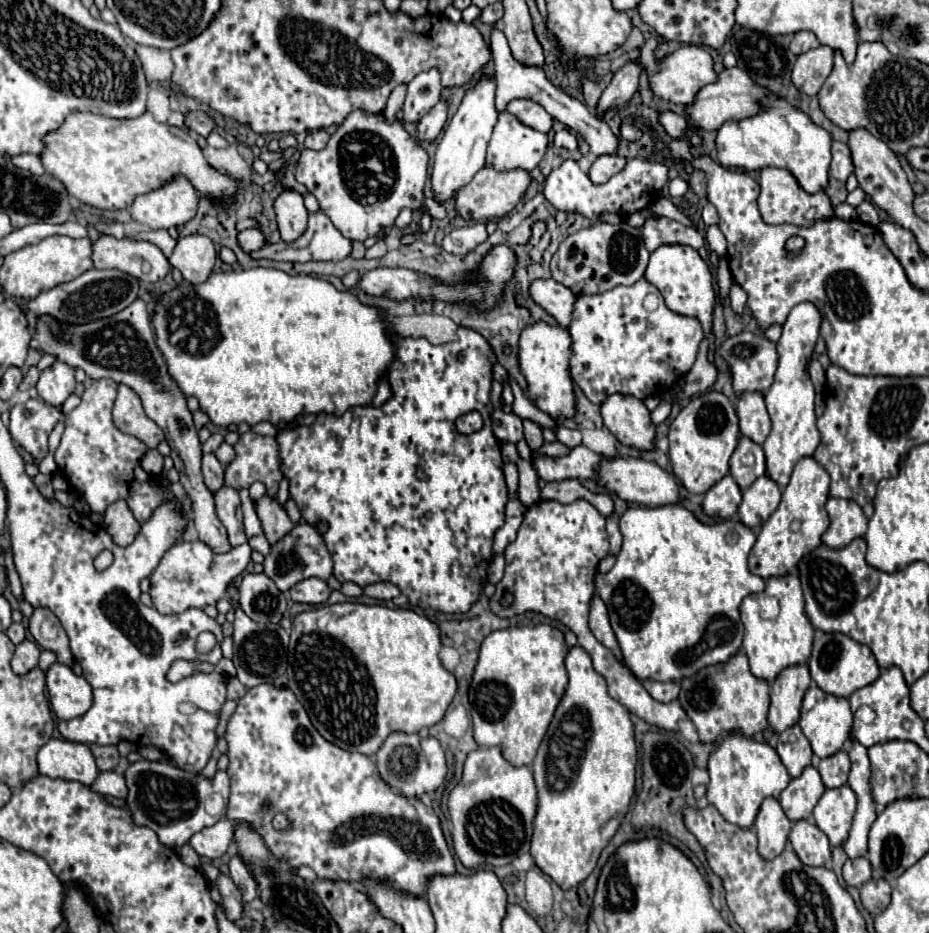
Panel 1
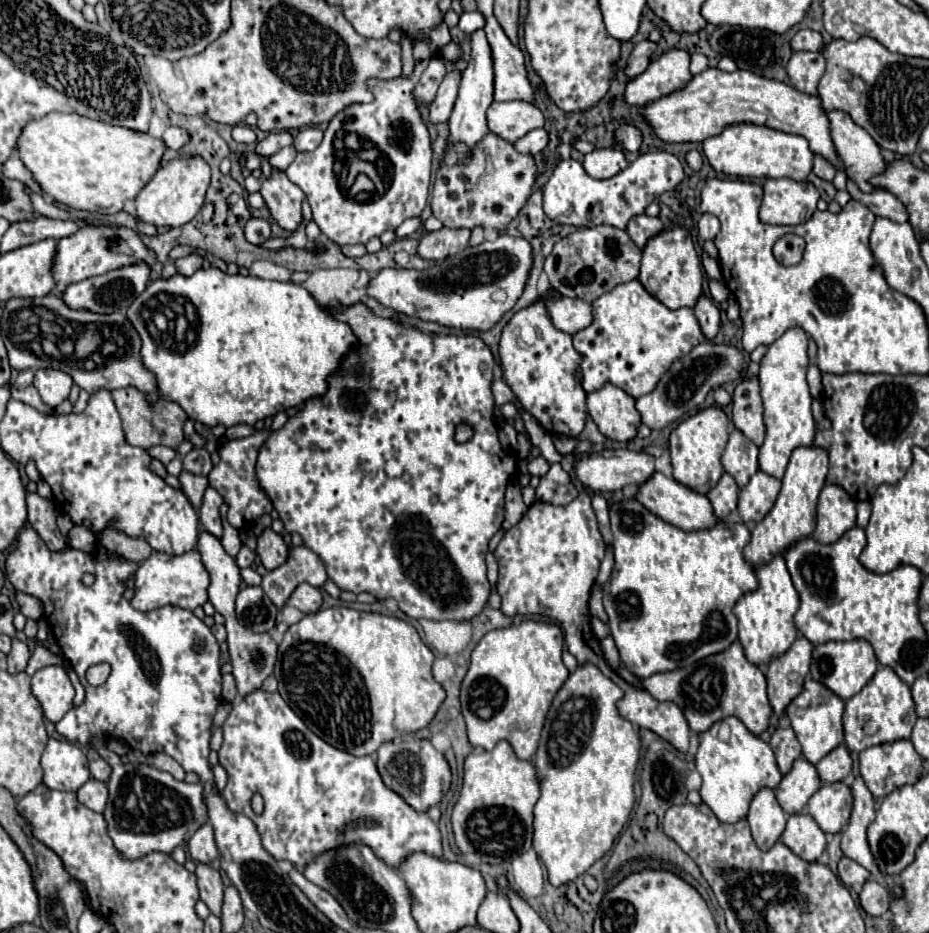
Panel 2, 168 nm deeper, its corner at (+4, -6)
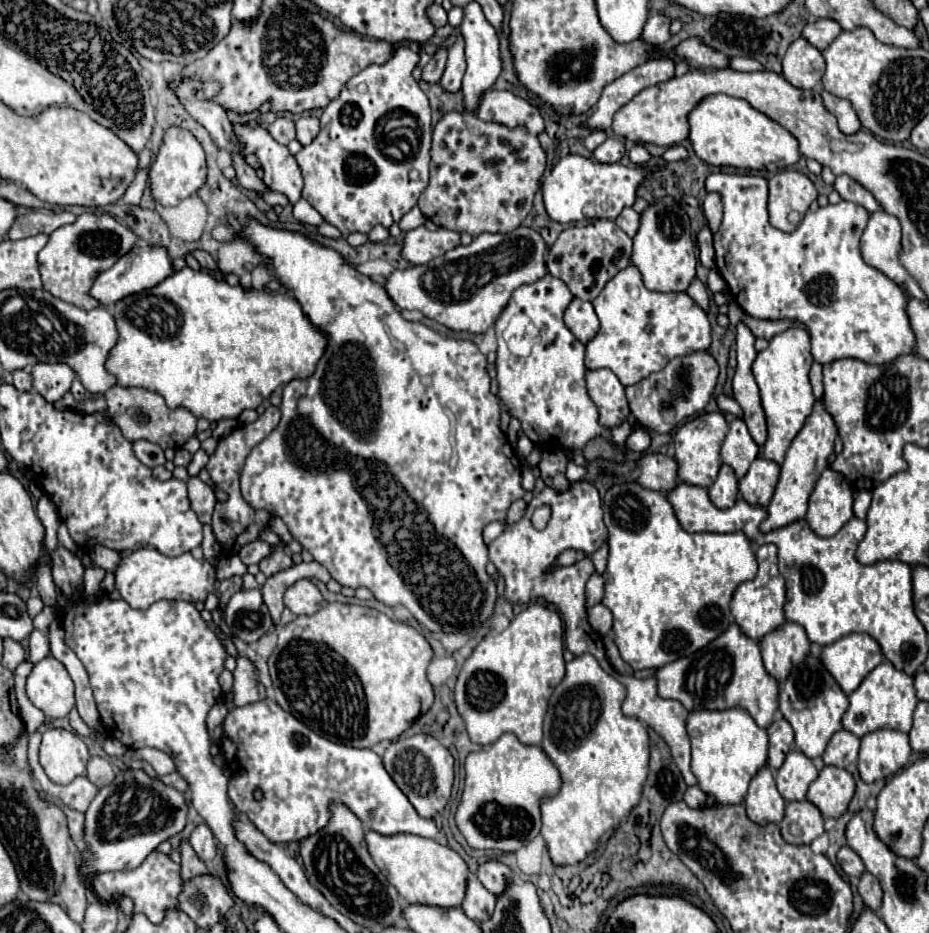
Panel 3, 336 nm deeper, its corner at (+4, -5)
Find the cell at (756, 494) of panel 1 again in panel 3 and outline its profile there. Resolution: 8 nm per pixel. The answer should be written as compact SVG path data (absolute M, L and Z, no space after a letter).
M758 456L752 462L748 474L738 484L742 498L748 504L756 504L756 506L766 508L772 500L774 488L778 484L778 476L780 476L780 466L776 462L768 462Z

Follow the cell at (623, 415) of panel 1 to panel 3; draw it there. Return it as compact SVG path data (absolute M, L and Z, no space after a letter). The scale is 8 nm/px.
M588 370L586 386L592 402L598 406L600 424L604 428L616 428L628 420L630 408L626 402L626 392L612 370Z

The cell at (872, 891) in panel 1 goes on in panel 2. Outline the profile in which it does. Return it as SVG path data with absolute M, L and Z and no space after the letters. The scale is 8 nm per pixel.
M868 879L860 891L860 905L862 909L868 913L868 915L882 915L888 911L890 907L890 893L884 885L880 885L878 881L874 879Z

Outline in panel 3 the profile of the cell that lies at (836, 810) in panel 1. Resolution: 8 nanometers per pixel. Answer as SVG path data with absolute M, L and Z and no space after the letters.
M824 766L820 776L808 788L806 798L820 810L824 818L838 818L848 810L856 784L850 772L836 766Z

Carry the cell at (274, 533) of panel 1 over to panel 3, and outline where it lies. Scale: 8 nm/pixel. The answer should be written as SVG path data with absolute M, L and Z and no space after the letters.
M272 546L272 554L270 554L268 558L264 558L258 566L260 566L260 570L262 570L266 576L272 576L272 574L276 574L276 572L292 566L292 558L290 558L284 550Z

